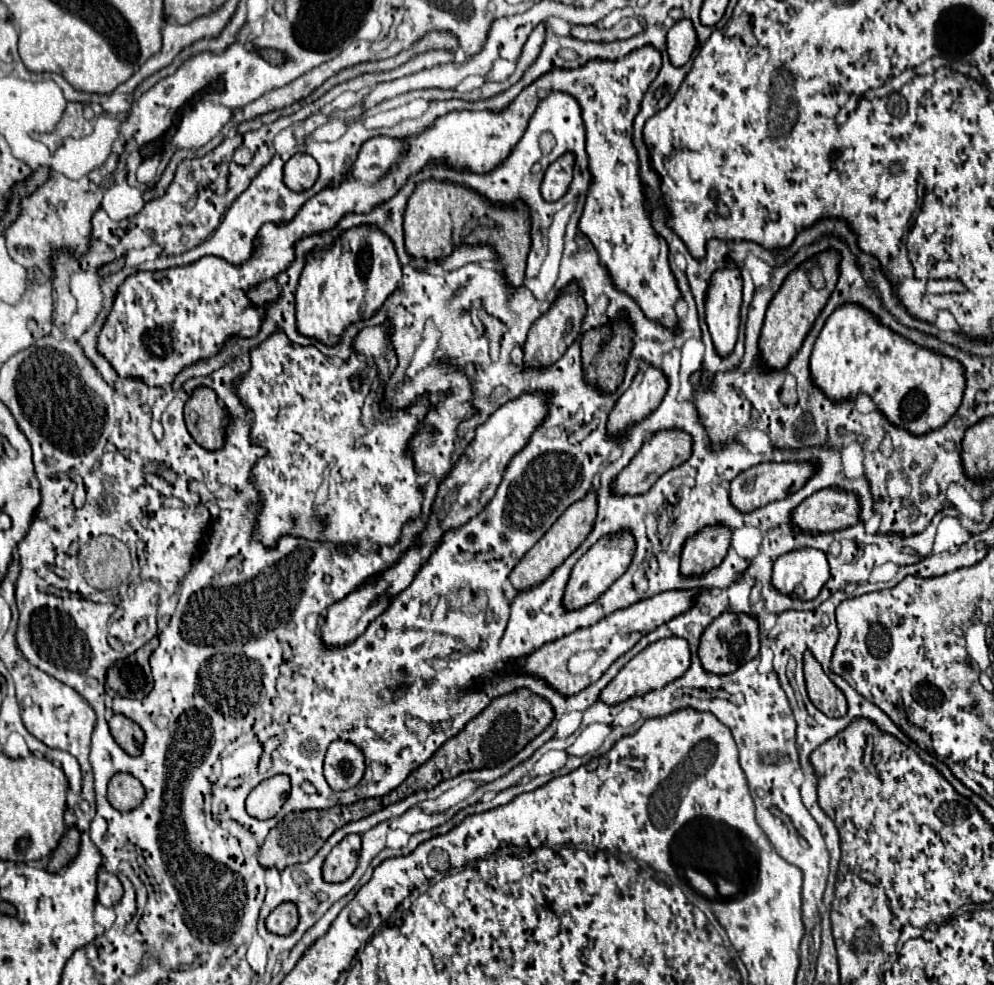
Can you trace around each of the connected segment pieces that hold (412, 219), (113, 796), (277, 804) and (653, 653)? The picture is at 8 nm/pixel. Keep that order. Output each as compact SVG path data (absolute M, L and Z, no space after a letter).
M436 180L418 184L418 188L408 200L404 214L406 252L414 260L432 266L438 260L450 256L452 250L460 244L468 246L488 244L498 254L504 278L514 288L524 286L524 268L530 250L528 232L530 232L530 220L522 204L516 204L516 208L498 208L488 204L484 198L480 198L476 192L468 188Z
M116 774L108 784L108 802L118 812L130 812L138 808L146 798L146 790L132 774Z
M274 776L260 782L246 798L246 812L258 820L274 818L290 792L288 776Z
M664 638L664 640L658 640L650 646L646 646L642 652L638 652L620 672L618 676L602 690L600 694L600 700L608 706L616 706L616 704L622 704L630 698L636 698L636 696L644 696L652 690L660 690L664 688L666 684L674 682L676 678L680 678L690 666L690 648L686 644L686 640L682 638Z

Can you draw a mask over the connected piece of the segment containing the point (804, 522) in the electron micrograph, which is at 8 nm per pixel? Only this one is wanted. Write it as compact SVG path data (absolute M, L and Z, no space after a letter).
M820 490L794 508L792 528L804 534L826 534L844 530L858 522L858 500L848 492Z

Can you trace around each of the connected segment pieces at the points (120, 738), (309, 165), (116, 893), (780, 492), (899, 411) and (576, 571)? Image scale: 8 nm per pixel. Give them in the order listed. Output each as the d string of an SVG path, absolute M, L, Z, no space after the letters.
M112 716L108 724L110 724L110 732L114 740L118 742L118 746L130 756L140 756L142 744L146 740L142 728L126 716Z
M294 154L286 164L284 164L284 184L292 192L304 192L314 186L318 180L318 164L312 156L308 154Z
M100 870L98 872L98 902L112 908L122 900L122 894L124 894L122 882L114 874Z
M766 462L766 464L758 464L754 468L748 468L746 472L738 474L732 484L730 484L730 502L736 510L740 512L754 512L756 508L762 508L766 506L768 502L774 502L774 500L782 500L786 498L790 492L794 494L796 490L802 488L802 484L810 478L810 472L812 466L808 464L776 464L776 462Z
M844 304L842 308L836 308L826 320L810 356L810 374L812 374L812 384L818 390L822 390L822 394L834 404L840 404L844 400L854 400L860 394L866 394L868 398L872 398L878 412L892 426L902 428L914 436L922 436L926 432L942 428L958 410L966 386L962 376L962 366L956 360L946 360L944 356L938 356L930 350L924 350L904 340L902 336L880 326L872 314L858 308L856 304Z
M618 534L618 536L598 540L598 544L594 544L572 568L570 580L564 590L562 606L566 610L580 610L580 608L586 608L588 604L596 602L610 588L610 584L626 572L626 568L630 566L630 560L632 560L632 552L634 552L634 538L630 534Z

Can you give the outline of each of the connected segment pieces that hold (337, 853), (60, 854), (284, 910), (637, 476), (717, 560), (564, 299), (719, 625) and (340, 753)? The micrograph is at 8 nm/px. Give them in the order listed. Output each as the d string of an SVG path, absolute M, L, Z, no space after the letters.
M350 834L338 846L332 848L322 866L322 878L326 882L344 882L354 874L360 854L360 836Z
M68 828L66 834L62 836L58 848L50 856L48 870L50 872L60 872L62 868L66 868L76 858L78 850L80 850L80 832L76 828Z
M284 902L280 904L268 918L266 918L266 928L272 934L278 936L288 936L294 932L294 928L298 926L298 912L294 908L294 904Z
M658 432L648 442L644 442L642 450L632 458L632 462L612 480L610 488L616 496L638 496L652 488L652 484L670 468L676 468L690 456L690 436L686 432Z
M722 526L704 528L684 544L680 558L682 576L702 576L720 566L730 548L730 532Z
M570 286L552 304L552 308L532 324L532 328L528 332L528 340L524 344L524 364L528 368L548 368L556 360L560 360L562 354L566 352L566 348L578 338L584 314L586 314L586 306L584 306L582 294L580 294L580 290L576 286Z
M722 614L704 630L698 646L698 658L708 674L726 676L736 672L742 664L756 658L758 650L760 650L758 622L746 614Z
M332 742L326 760L324 760L324 776L332 790L350 790L364 776L364 756L350 742Z

